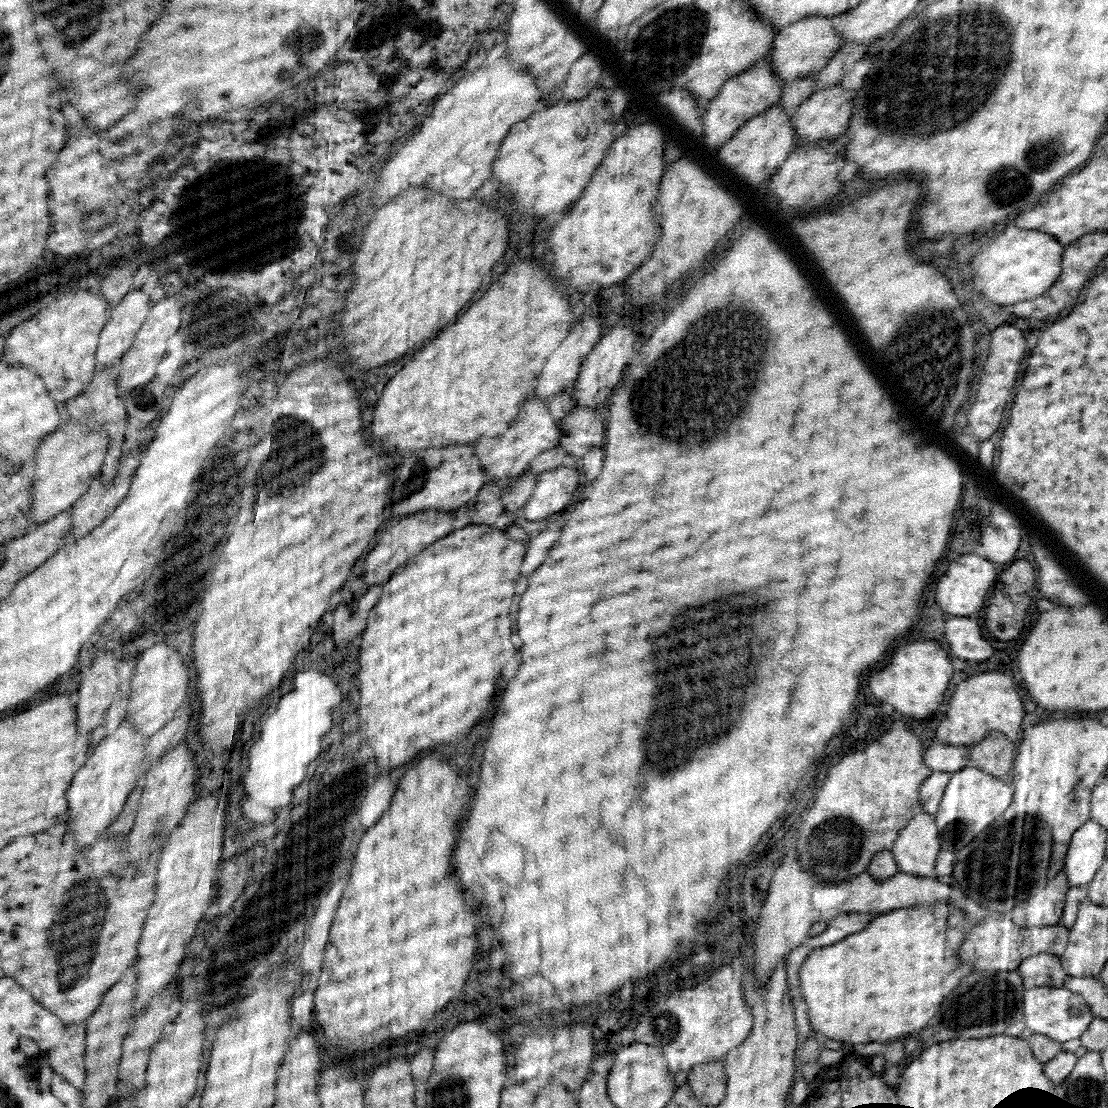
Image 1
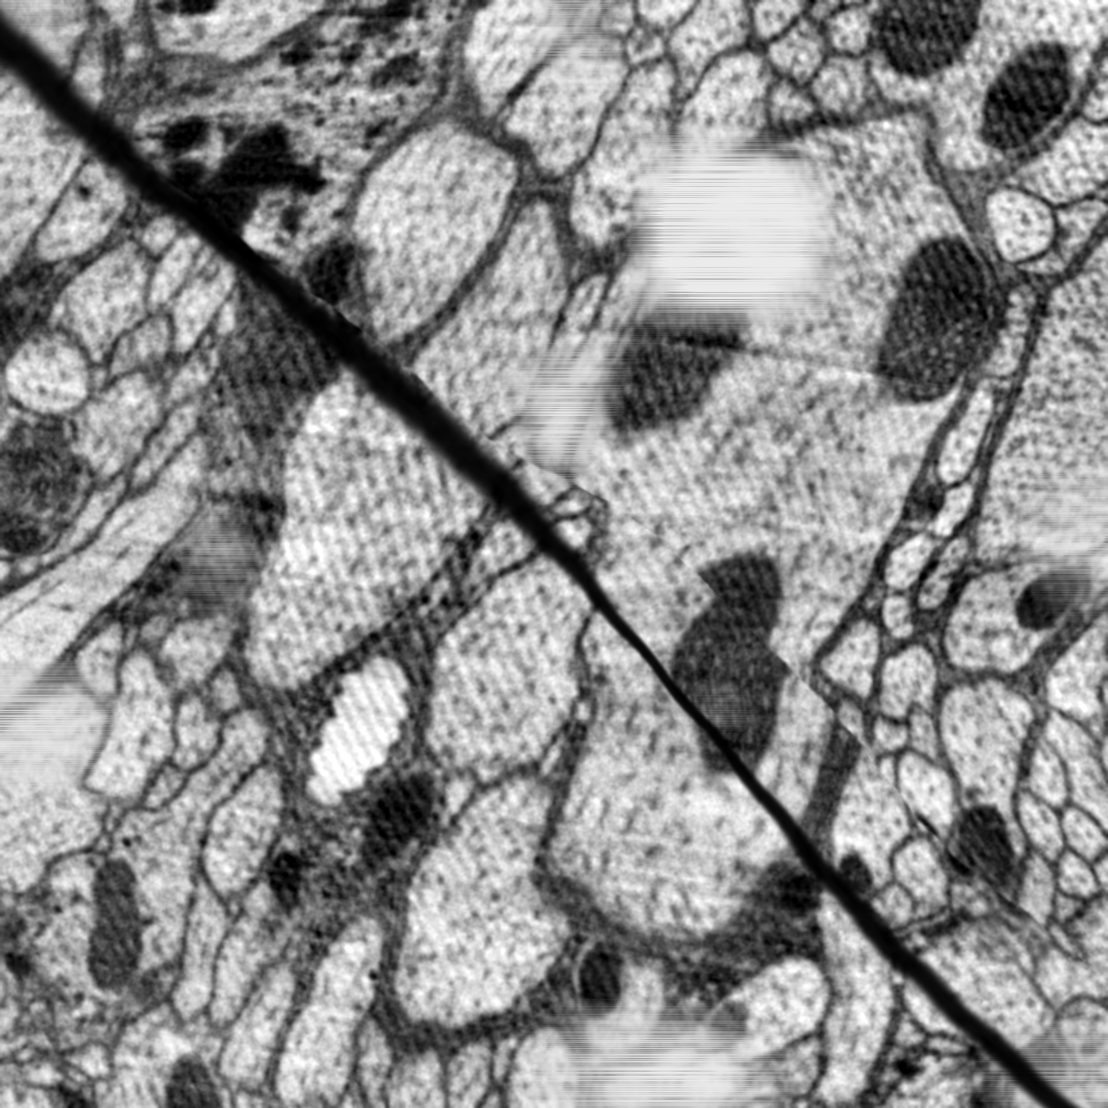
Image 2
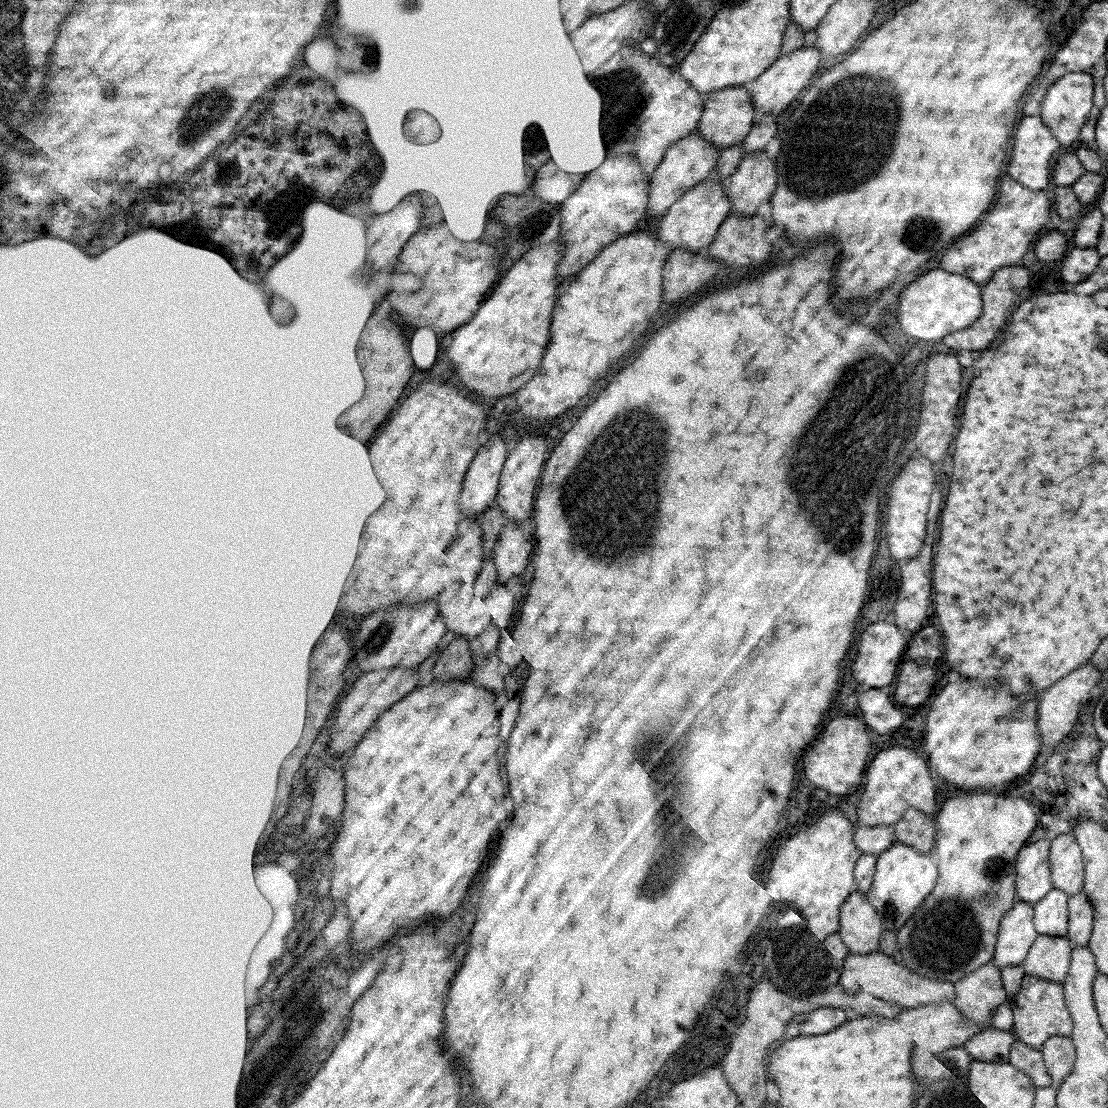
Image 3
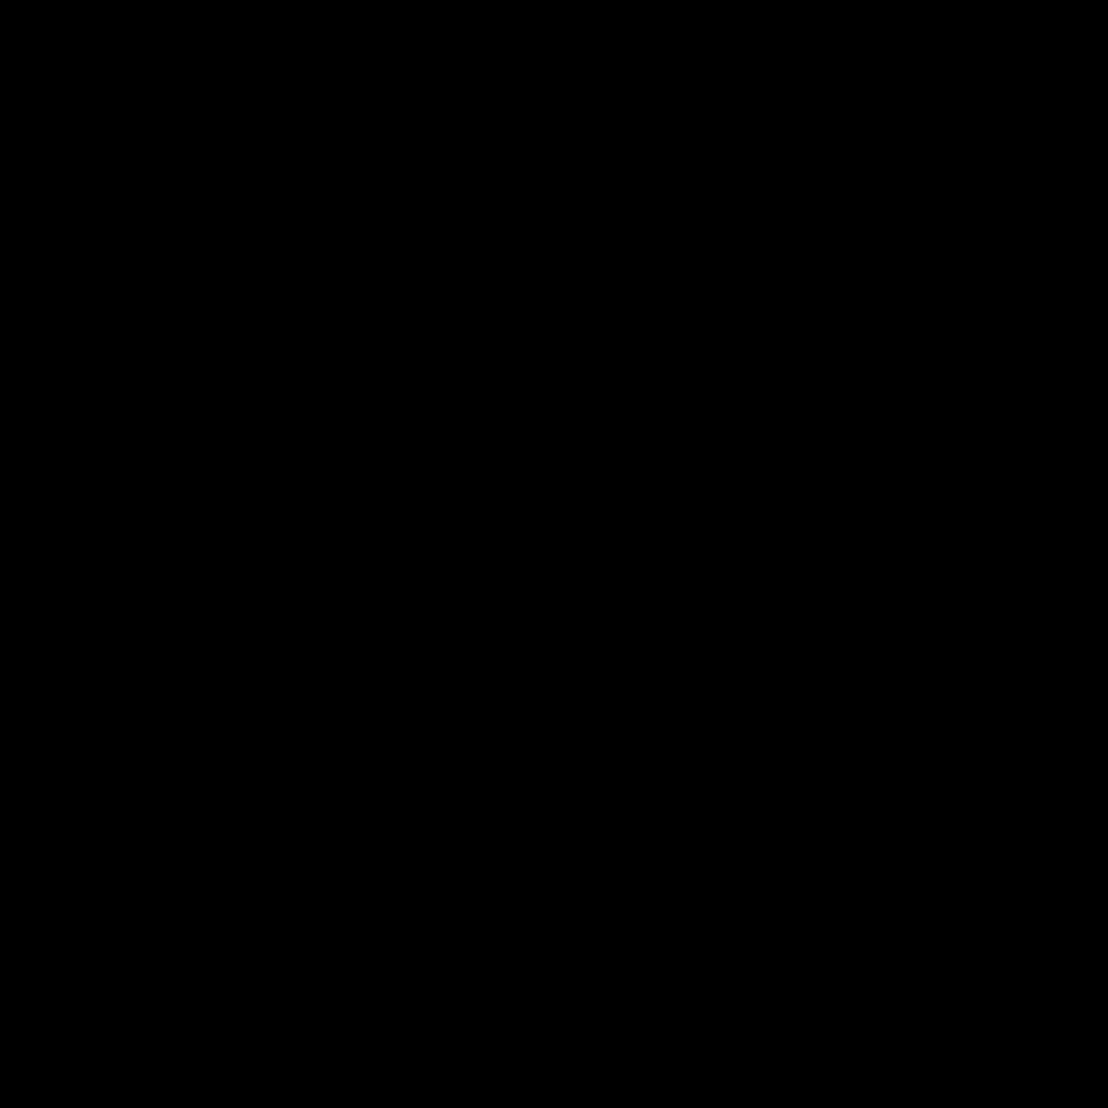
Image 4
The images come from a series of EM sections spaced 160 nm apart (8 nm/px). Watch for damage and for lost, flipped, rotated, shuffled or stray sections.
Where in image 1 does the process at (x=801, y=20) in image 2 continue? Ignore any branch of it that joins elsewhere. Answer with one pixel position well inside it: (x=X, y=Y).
(x=748, y=159)

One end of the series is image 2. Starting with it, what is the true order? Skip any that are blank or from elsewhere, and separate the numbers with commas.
2, 1, 3

